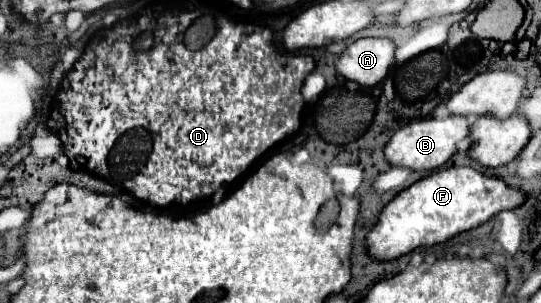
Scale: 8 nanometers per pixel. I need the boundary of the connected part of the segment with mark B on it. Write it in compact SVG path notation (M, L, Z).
M447 115L447 117L429 117L423 121L411 121L405 127L397 129L391 141L385 147L385 157L391 165L403 165L417 171L437 169L445 165L457 151L457 143L469 135L471 121L465 115Z

